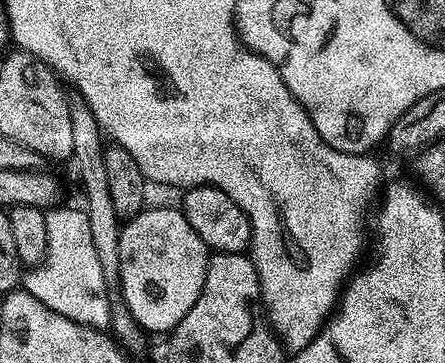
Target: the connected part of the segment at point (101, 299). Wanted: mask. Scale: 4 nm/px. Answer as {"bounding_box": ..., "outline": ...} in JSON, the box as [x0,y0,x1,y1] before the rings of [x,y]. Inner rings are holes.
{"bounding_box":[24,208,110,331],"outline":[[[50,208],[45,211],[48,224],[48,244],[46,254],[37,266],[27,269],[24,274],[24,289],[40,304],[52,308],[52,312],[60,312],[60,316],[68,316],[81,326],[89,326],[91,330],[109,331],[110,328],[110,294],[104,284],[104,272],[100,272],[100,260],[96,256],[96,244],[92,244],[92,232],[86,230],[86,220],[81,209],[62,210]]]}

